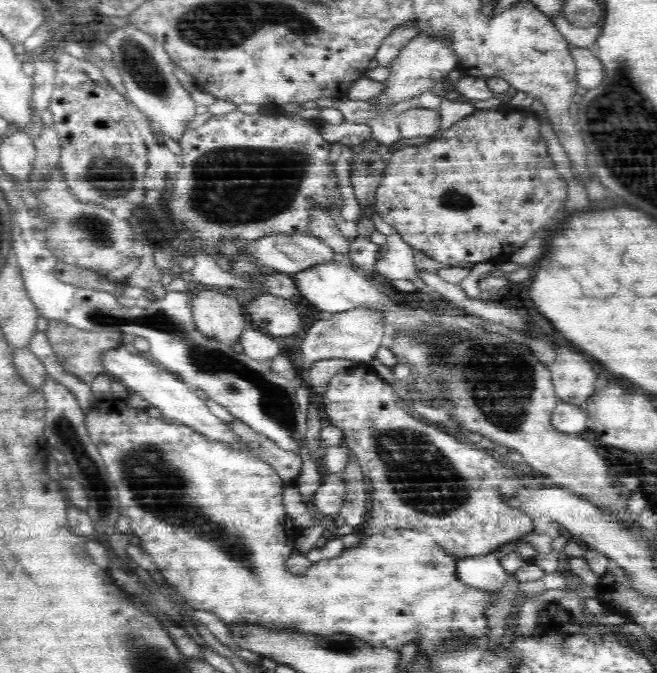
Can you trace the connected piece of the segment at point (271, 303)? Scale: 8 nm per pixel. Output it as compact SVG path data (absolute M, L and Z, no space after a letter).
M270 292L257 296L245 307L245 312L250 314L254 326L274 337L296 335L308 322L298 304Z

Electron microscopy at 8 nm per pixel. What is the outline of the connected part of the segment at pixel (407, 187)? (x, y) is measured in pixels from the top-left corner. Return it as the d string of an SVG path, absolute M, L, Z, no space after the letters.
M481 107L475 109L471 114L465 116L463 120L460 120L451 128L444 130L438 138L423 139L420 141L409 141L402 142L399 144L398 150L392 154L388 154L388 166L382 184L378 188L377 202L376 202L376 213L380 215L380 219L398 229L398 232L402 235L404 242L407 242L414 249L422 251L432 260L436 262L451 265L451 266L474 266L477 263L506 261L510 258L516 248L520 248L524 244L524 240L528 240L533 237L538 230L551 222L552 219L556 218L555 214L566 204L568 199L568 190L570 190L570 184L560 176L558 168L524 168L524 164L532 162L534 158L538 156L544 156L548 150L544 146L544 142L534 142L532 138L538 136L542 138L540 134L540 124L536 120L534 122L534 128L524 128L524 130L514 130L512 128L512 134L504 140L504 150L500 150L502 154L506 152L512 152L512 162L516 168L488 168L488 158L490 158L490 122L498 122L498 116L500 116L502 108L498 109L481 109Z

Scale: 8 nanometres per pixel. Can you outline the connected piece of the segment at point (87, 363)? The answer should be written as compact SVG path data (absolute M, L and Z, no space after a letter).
M48 318L47 321L48 327L45 333L58 363L66 372L89 385L94 382L94 378L98 374L105 373L108 354L123 345L124 332L121 330L88 330L87 328L78 328L61 318Z

